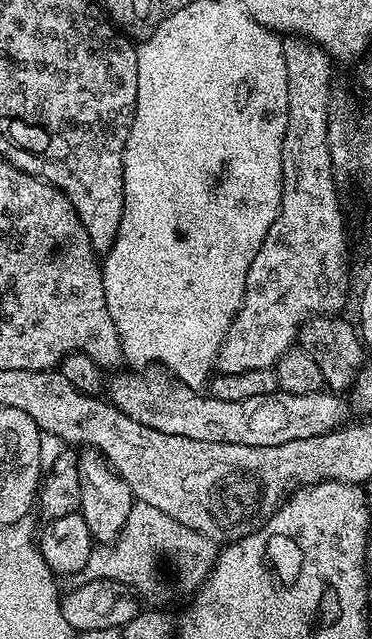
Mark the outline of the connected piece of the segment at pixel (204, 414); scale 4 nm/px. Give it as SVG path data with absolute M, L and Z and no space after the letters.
M162 371L157 372L158 373L152 374L151 377L148 377L144 373L115 372L113 374L115 377L112 378L111 381L109 378L108 381L108 393L110 389L108 397L121 413L128 415L128 419L136 419L136 423L144 423L144 427L152 427L152 431L164 431L164 435L184 435L184 439L200 439L204 443L236 443L237 445L243 445L244 447L276 447L280 443L292 443L292 439L312 439L313 437L319 437L325 433L332 433L347 420L347 418L345 419L346 405L342 402L343 398L330 391L319 391L310 394L288 394L276 392L269 393L268 395L256 395L252 399L225 400L216 399L215 397L207 395L205 392L197 391L193 386L183 384L179 378L173 375L167 375Z

